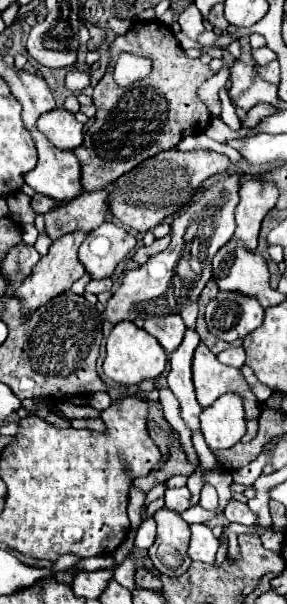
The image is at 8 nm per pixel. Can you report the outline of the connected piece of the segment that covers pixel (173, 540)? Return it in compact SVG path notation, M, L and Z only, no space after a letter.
M161 508L155 512L157 522L157 538L149 548L149 558L157 572L165 576L181 576L189 566L191 558L187 554L189 548L189 524L169 508Z

